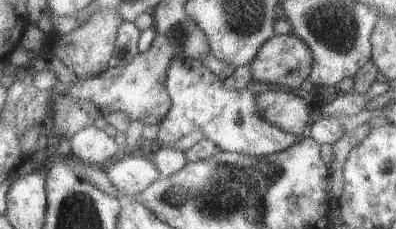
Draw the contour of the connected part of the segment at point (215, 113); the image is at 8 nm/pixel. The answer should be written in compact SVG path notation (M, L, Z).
M175 58L167 70L165 87L171 94L172 108L164 119L157 139L163 146L173 146L191 131L201 131L203 137L214 141L223 151L248 156L267 157L294 146L300 136L272 124L262 115L258 96L249 89L231 90L210 67L198 59Z

